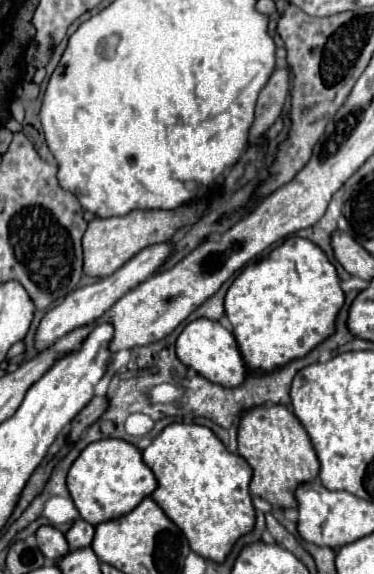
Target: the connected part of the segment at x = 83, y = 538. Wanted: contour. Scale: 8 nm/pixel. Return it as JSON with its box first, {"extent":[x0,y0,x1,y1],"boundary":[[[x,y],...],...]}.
{"extent":[66,519,94,551],"boundary":[[[84,519],[74,521],[74,525],[66,533],[66,541],[72,551],[82,549],[82,547],[90,547],[92,539],[94,539],[94,525],[86,523]]]}

